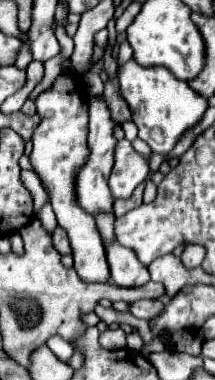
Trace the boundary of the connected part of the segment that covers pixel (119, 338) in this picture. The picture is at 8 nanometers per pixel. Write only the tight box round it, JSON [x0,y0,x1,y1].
[100,330,126,350]

